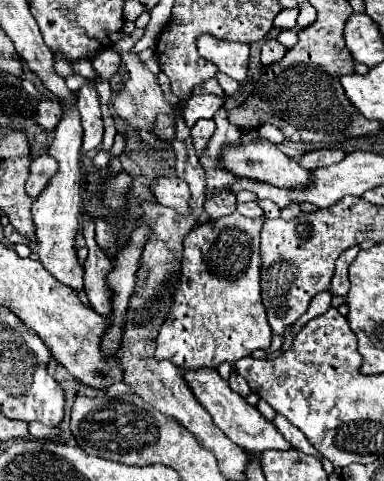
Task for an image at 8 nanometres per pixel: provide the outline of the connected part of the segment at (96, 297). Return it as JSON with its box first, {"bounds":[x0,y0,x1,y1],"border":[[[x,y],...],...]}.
{"bounds":[82,211,112,317],"border":[[[88,211],[82,213],[82,233],[88,245],[88,257],[84,261],[84,289],[88,295],[88,301],[96,313],[102,317],[108,315],[110,309],[110,293],[106,285],[106,273],[112,267],[112,261],[98,249],[94,241],[94,219],[88,215]]]}

